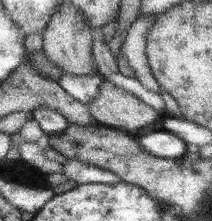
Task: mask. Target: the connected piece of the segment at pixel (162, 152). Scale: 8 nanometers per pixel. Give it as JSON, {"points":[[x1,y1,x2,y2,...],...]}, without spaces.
{"points":[[159,130,148,133,147,136,136,135,138,146,153,157,161,159,182,159,185,155,187,144,180,137,170,131]]}

